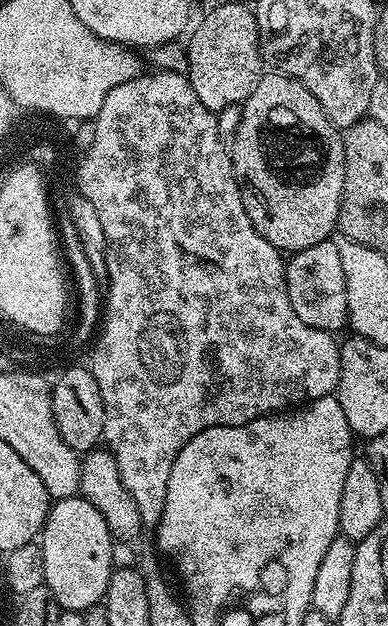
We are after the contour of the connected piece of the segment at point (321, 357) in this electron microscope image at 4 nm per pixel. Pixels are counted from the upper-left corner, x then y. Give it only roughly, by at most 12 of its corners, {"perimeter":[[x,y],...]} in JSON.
{"perimeter":[[183,74],[110,88],[102,442],[155,531],[198,432],[327,398],[329,331]]}

